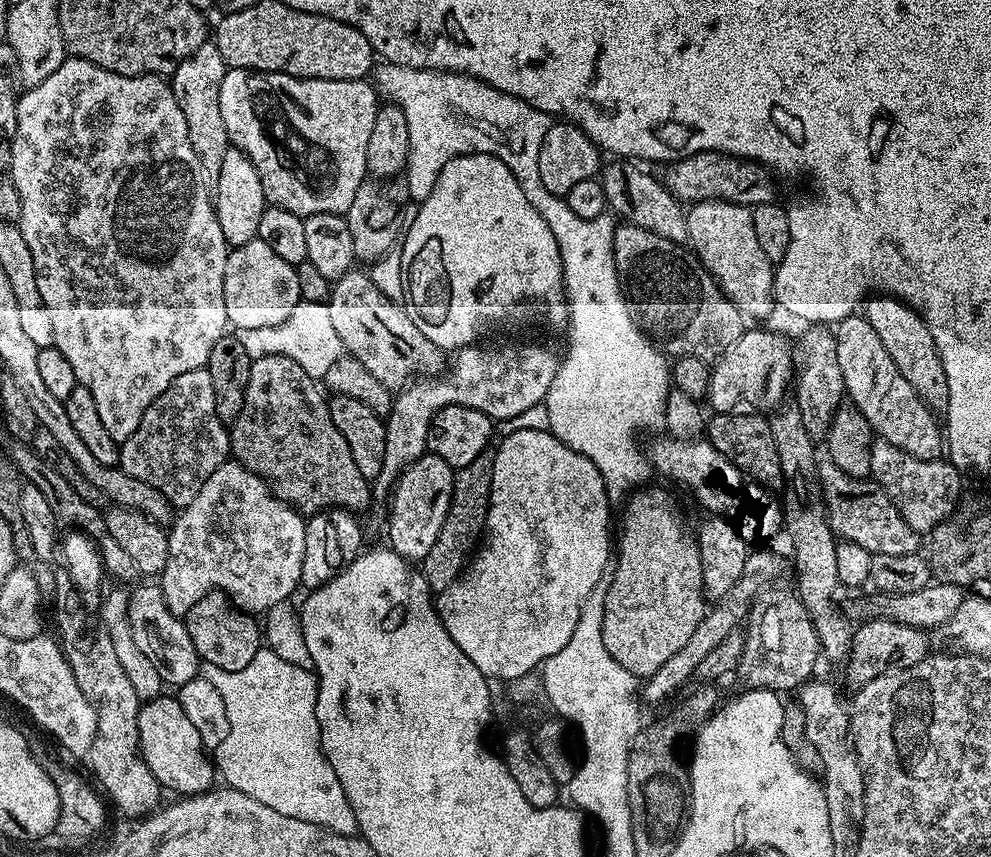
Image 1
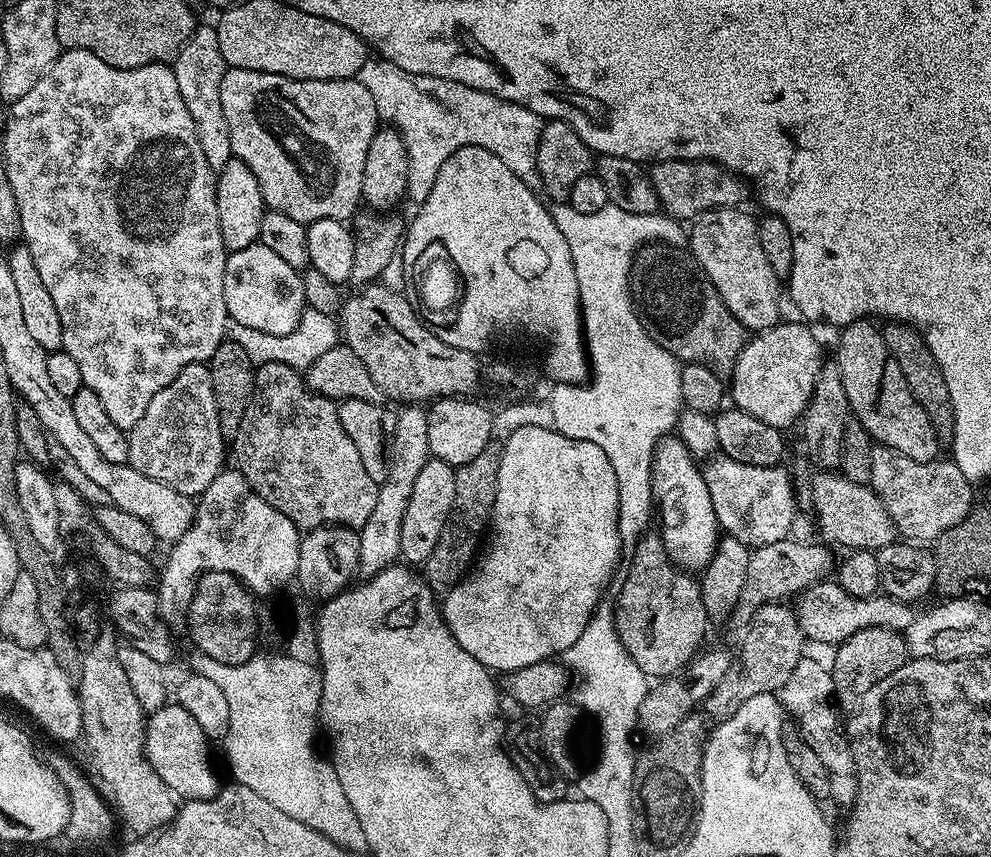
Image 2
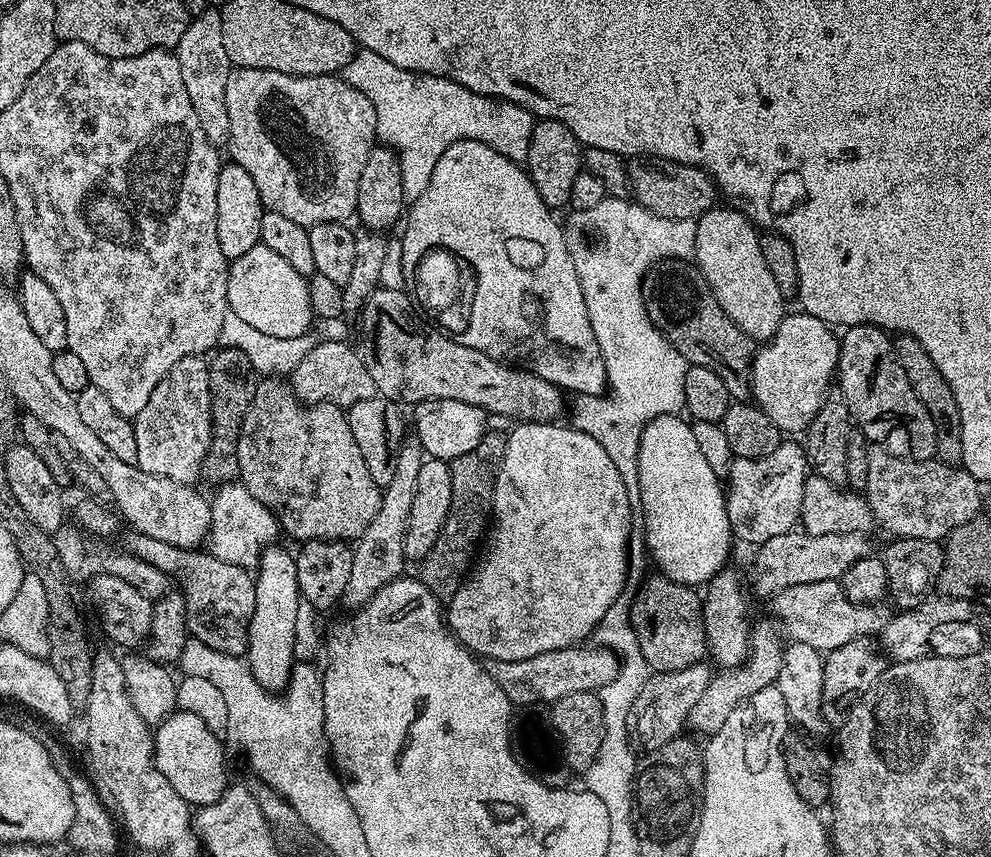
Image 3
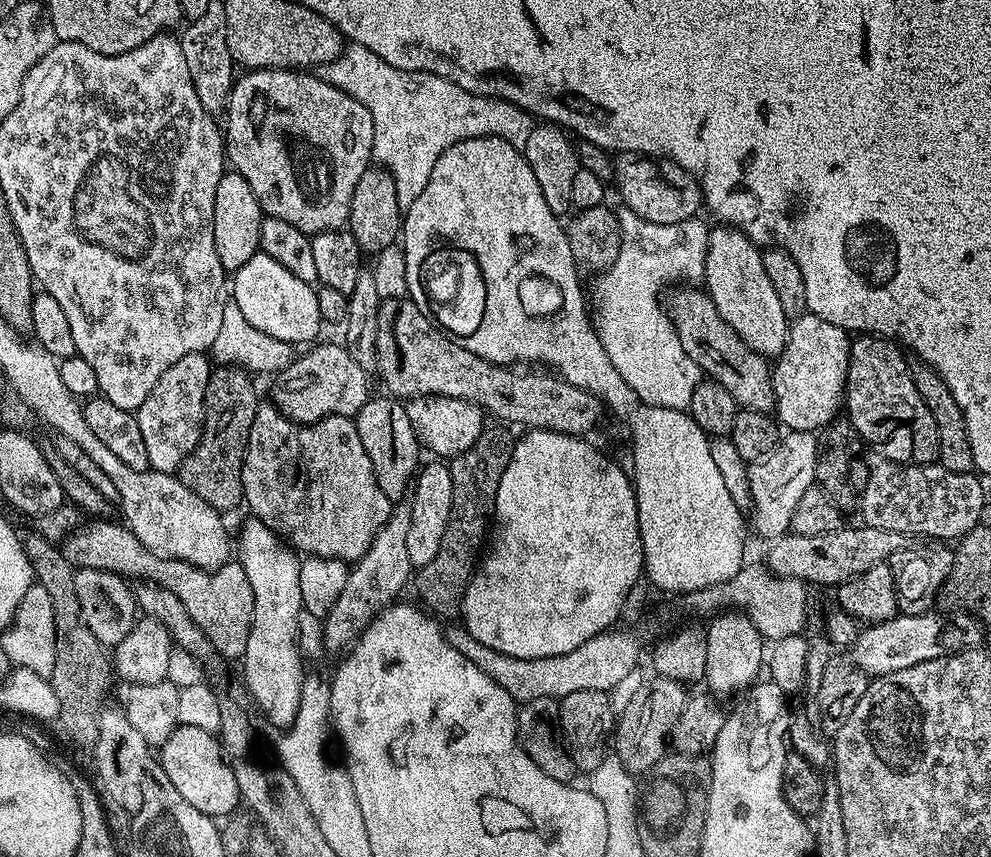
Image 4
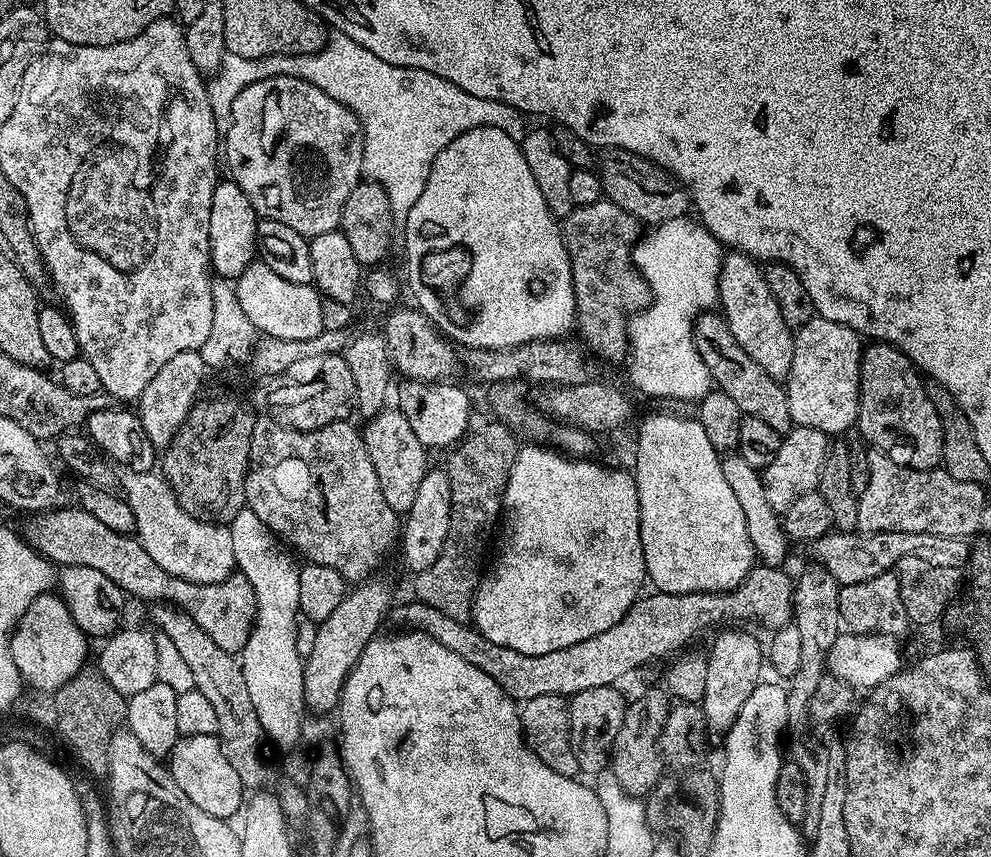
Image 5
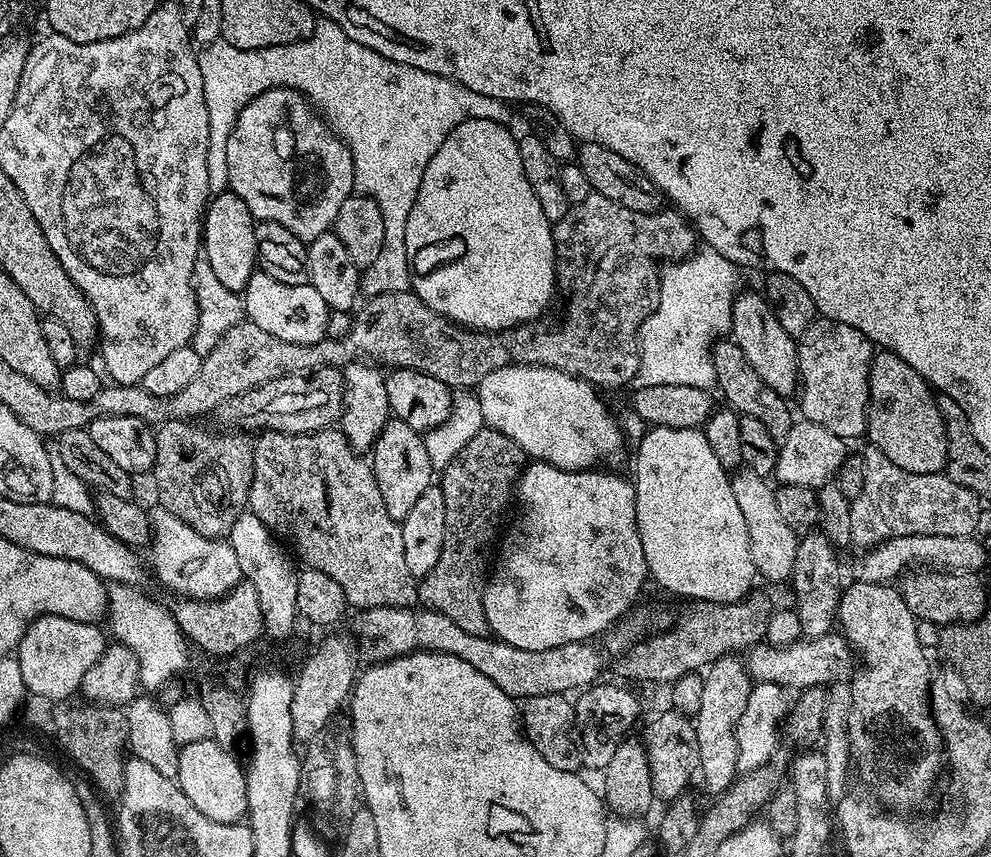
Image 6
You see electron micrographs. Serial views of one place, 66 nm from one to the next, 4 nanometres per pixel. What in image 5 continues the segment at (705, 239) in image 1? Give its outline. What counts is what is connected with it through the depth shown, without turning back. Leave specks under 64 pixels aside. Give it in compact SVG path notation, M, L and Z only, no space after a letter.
M729 251L720 265L720 281L718 282L720 298L719 311L728 323L730 334L734 334L738 346L766 370L778 382L787 377L790 362L794 362L793 329L782 322L782 313L778 310L778 302L774 302L774 294L770 294L770 286L766 286L766 278L761 265L744 252Z

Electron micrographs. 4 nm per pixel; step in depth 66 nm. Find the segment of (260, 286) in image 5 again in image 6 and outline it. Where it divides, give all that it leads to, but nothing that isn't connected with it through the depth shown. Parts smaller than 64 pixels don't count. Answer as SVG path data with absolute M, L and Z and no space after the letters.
M257 270L245 286L242 299L247 319L262 326L262 330L267 330L269 334L274 334L274 338L286 338L286 342L317 344L319 340L327 337L330 309L326 302L322 302L318 290L314 290L309 283L290 286Z

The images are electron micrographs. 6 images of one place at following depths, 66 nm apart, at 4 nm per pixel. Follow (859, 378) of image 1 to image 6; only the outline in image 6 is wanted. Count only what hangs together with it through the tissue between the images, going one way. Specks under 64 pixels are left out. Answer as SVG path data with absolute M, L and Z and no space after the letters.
M877 351L872 358L872 369L870 370L870 378L868 379L868 431L867 439L875 447L882 450L882 454L886 454L886 458L890 458L890 462L894 462L894 466L902 466L902 470L910 470L914 474L934 474L935 472L943 473L946 468L946 426L942 422L942 414L936 405L937 393L933 391L929 384L922 378L922 374L918 374L918 370L914 370L914 366L906 366L906 362L902 362L902 358L898 358L898 354Z

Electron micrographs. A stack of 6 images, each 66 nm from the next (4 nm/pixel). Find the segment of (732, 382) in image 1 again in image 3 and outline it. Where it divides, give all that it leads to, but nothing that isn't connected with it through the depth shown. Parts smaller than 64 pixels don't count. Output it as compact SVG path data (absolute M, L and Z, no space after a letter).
M795 311L784 315L776 333L752 357L750 377L751 399L784 434L808 429L814 414L829 399L828 387L833 387L840 366L837 333L809 312Z

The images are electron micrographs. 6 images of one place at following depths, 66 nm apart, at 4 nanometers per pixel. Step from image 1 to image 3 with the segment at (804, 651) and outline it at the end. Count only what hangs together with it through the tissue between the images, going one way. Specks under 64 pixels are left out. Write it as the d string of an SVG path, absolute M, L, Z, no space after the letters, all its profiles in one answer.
M760 624L757 628L755 625L750 636L748 659L739 668L720 670L713 675L710 686L706 686L702 698L698 698L698 702L694 702L694 710L690 710L687 722L689 729L693 728L694 731L701 732L704 738L711 738L726 722L726 718L730 718L730 714L734 710L738 710L740 704L754 698L754 694L758 694L758 690L766 690L775 685L779 671L782 669L786 644L777 625L772 624Z

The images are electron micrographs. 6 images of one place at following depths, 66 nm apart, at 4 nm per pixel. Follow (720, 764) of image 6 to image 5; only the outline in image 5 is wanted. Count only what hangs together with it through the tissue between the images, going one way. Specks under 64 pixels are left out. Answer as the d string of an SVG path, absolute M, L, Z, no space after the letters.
M728 626L720 632L712 640L712 649L706 652L706 694L702 701L704 709L704 717L708 723L709 729L713 733L727 733L728 728L734 722L734 718L738 718L738 710L742 710L742 706L746 706L746 698L750 698L750 694L754 694L756 685L761 683L760 667L766 664L766 656L762 651L762 644L759 644L754 637L748 632L743 632L743 627Z

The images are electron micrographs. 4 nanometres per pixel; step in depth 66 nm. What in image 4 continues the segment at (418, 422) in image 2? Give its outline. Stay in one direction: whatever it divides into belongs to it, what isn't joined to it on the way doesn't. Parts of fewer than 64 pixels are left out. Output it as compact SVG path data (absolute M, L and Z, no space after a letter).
M400 502L392 509L386 522L374 534L374 542L370 542L370 550L362 554L362 558L349 567L346 587L338 602L330 606L327 616L323 617L324 646L329 653L340 652L352 647L356 639L368 628L368 624L382 609L397 599L396 596L404 587L409 587L414 576L410 562L410 554L406 551L406 534L410 530L411 503Z

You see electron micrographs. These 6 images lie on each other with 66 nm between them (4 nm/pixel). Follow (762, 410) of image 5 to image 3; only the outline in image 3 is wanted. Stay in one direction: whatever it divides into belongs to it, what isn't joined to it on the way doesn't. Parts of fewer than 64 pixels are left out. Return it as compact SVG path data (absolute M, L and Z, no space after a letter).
M675 259L652 265L644 277L642 295L652 325L663 332L672 348L678 350L689 365L708 367L718 374L733 401L749 399L752 357L758 351L757 345L729 318L726 310L718 306L718 298L714 298L695 263Z

